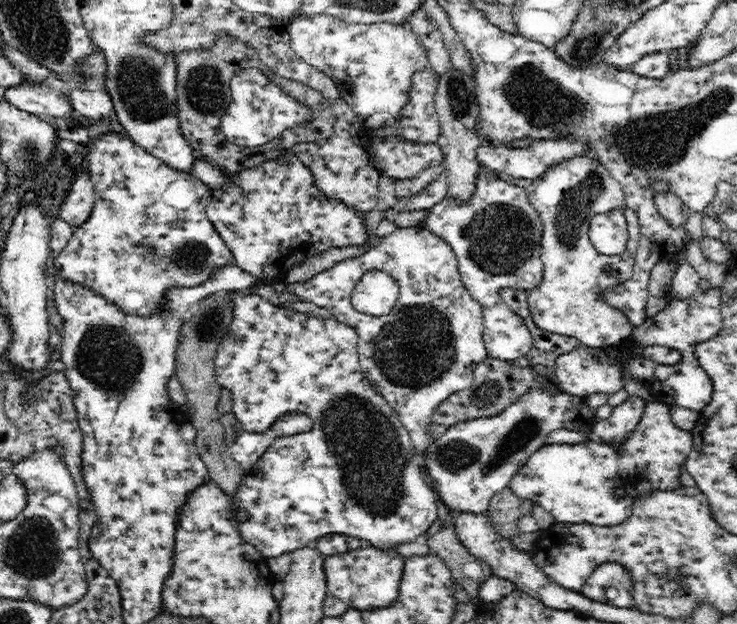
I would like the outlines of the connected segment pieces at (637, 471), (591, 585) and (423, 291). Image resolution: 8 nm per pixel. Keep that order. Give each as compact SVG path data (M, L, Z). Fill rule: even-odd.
M649 401L638 425L632 428L630 433L627 433L624 437L618 437L617 439L616 437L611 437L608 438L608 440L605 440L604 437L592 436L582 442L578 442L578 444L553 444L550 446L543 446L536 452L533 452L526 460L526 464L510 478L507 488L516 496L530 501L534 505L537 504L538 506L542 506L544 510L547 510L552 514L555 520L589 521L592 524L610 527L622 524L632 514L633 504L636 503L636 500L646 495L652 495L653 492L656 491L668 492L681 489L684 486L681 481L681 474L686 471L685 464L692 452L694 437L691 432L680 430L680 428L674 425L669 407L670 405L662 404L658 401Z
M614 563L595 568L581 593L590 600L608 603L618 608L633 608L630 594L630 575L626 569Z
M424 223L397 228L393 233L380 238L376 246L369 247L366 252L352 258L346 257L308 282L292 284L288 290L294 290L303 302L314 302L326 308L332 318L354 328L358 333L361 371L395 410L402 425L408 429L416 452L426 448L426 444L431 440L427 434L427 427L432 424L434 408L454 392L464 390L473 383L470 371L472 362L489 358L482 338L482 307L462 283L457 252L449 240ZM370 271L384 272L398 282L399 297L388 314L372 316L358 312L353 307L353 290Z

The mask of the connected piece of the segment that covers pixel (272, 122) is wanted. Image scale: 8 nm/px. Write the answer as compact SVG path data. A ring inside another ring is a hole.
M242 69L231 79L231 103L221 118L221 131L238 146L254 147L271 142L284 128L302 124L306 109L282 92L258 69Z

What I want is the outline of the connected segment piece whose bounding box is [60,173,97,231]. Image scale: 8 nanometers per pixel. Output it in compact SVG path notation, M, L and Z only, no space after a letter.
M87 173L74 182L71 195L64 202L64 206L62 206L60 219L68 223L72 230L75 231L90 220L96 203L94 187Z

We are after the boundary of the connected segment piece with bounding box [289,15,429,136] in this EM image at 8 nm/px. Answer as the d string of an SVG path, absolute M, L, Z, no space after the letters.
M328 15L298 16L289 26L289 33L292 48L298 56L336 81L343 97L356 113L365 136L374 136L378 131L384 131L386 127L397 126L399 112L408 102L410 78L415 72L429 68L424 47L420 45L416 33L411 29L411 23L405 25L350 24Z

